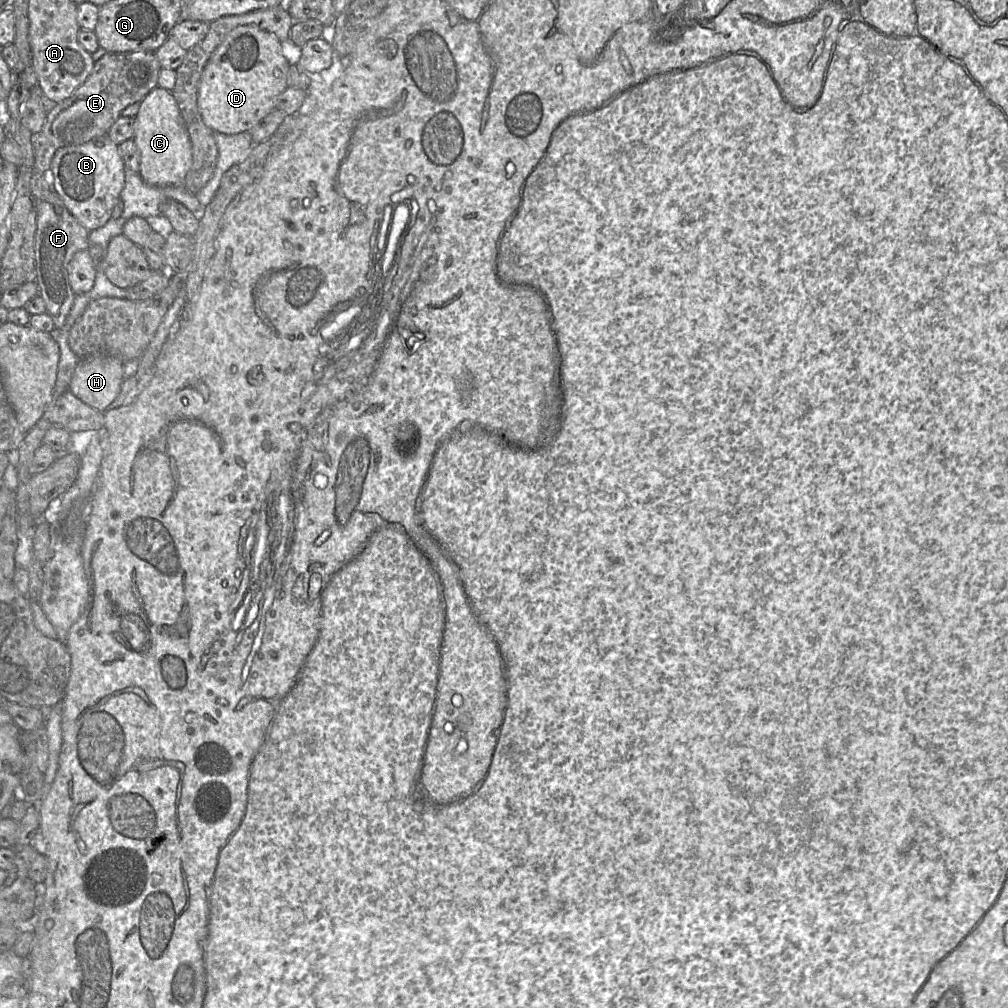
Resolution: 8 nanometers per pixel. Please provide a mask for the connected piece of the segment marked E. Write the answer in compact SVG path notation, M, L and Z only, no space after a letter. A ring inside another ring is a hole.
M151 51L107 52L96 61L86 81L67 99L56 103L47 113L42 130L32 134L35 173L50 171L52 158L59 148L81 145L107 134L127 106L140 103L150 91L158 87L161 69L155 52Z

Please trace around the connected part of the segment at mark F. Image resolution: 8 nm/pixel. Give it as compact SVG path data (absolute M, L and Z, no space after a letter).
M55 191L52 195L43 197L42 200L35 200L35 209L37 218L35 233L36 282L39 294L46 304L46 313L52 317L56 328L62 328L76 295L70 285L68 266L77 252L88 249L90 231L77 222Z

